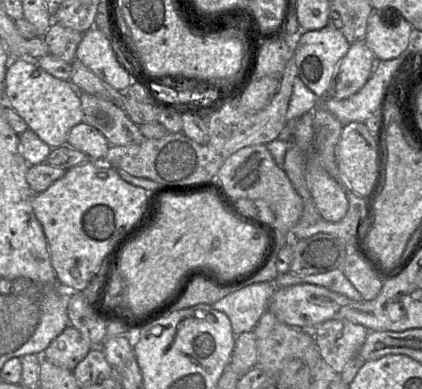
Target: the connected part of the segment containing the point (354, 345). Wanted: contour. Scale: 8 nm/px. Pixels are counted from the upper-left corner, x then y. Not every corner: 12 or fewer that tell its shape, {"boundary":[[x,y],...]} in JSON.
{"boundary":[[348,320],[313,330],[322,358],[337,373],[370,331]]}

